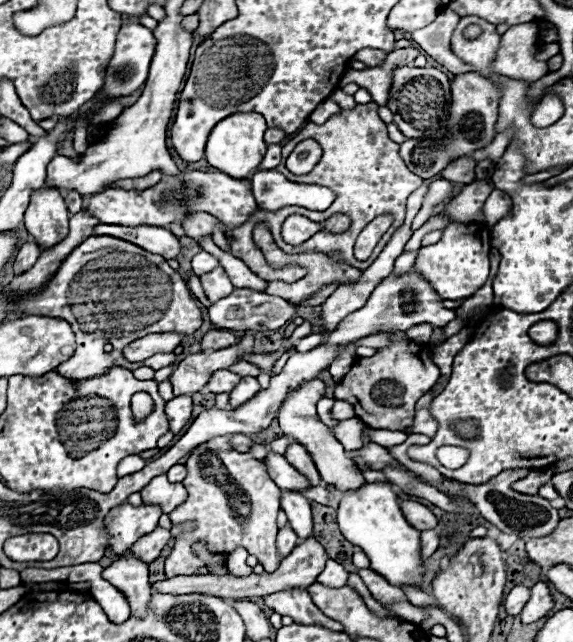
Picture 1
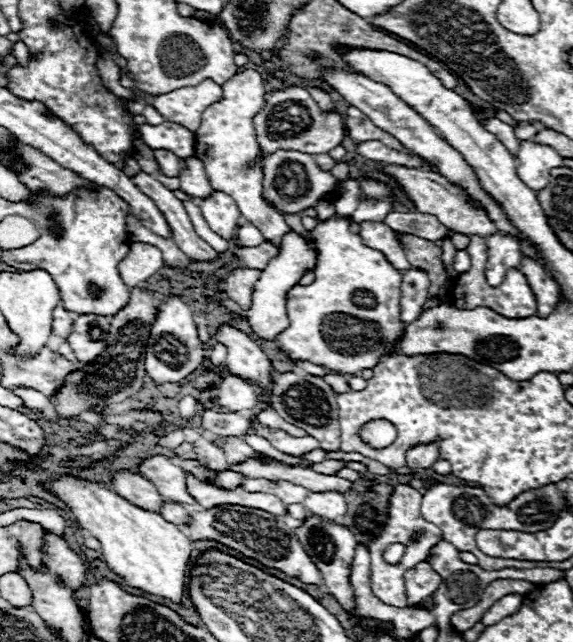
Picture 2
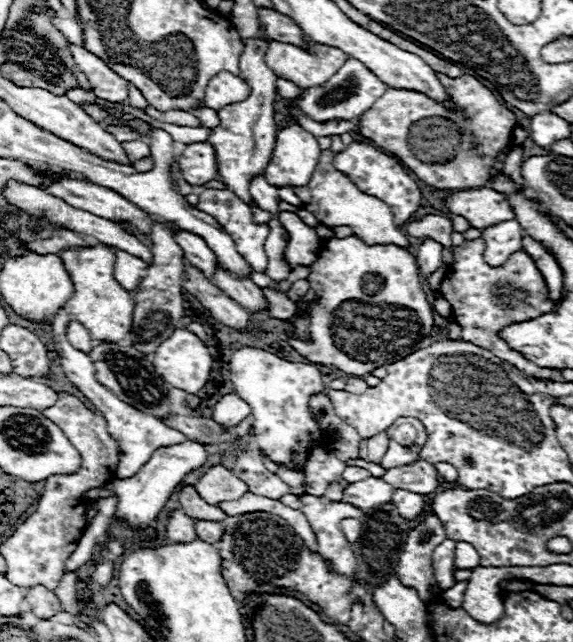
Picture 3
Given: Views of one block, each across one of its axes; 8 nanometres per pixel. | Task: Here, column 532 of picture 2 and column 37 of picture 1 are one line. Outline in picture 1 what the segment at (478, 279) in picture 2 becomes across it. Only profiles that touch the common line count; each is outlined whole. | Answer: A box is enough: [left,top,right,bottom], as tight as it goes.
[16,236,202,382]

